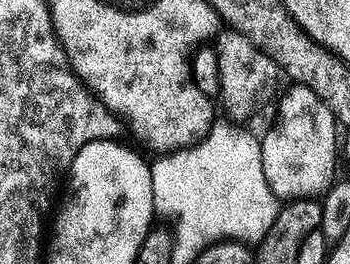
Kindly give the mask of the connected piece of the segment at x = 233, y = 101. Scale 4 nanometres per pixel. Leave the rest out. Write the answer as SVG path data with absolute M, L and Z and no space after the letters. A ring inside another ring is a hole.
M225 29L216 36L219 88L219 107L226 111L228 118L237 125L245 125L257 111L265 90L279 79L279 68L275 60L266 51L256 47L245 35L232 29ZM221 99L221 103L220 103Z

